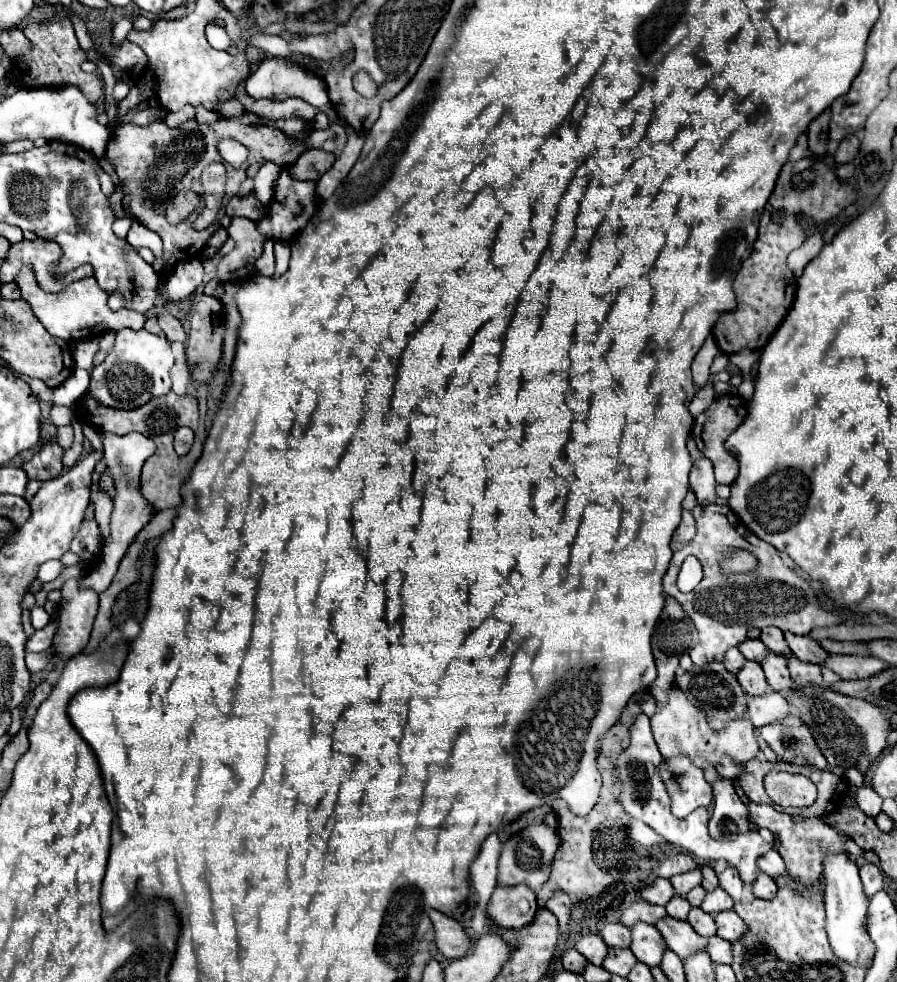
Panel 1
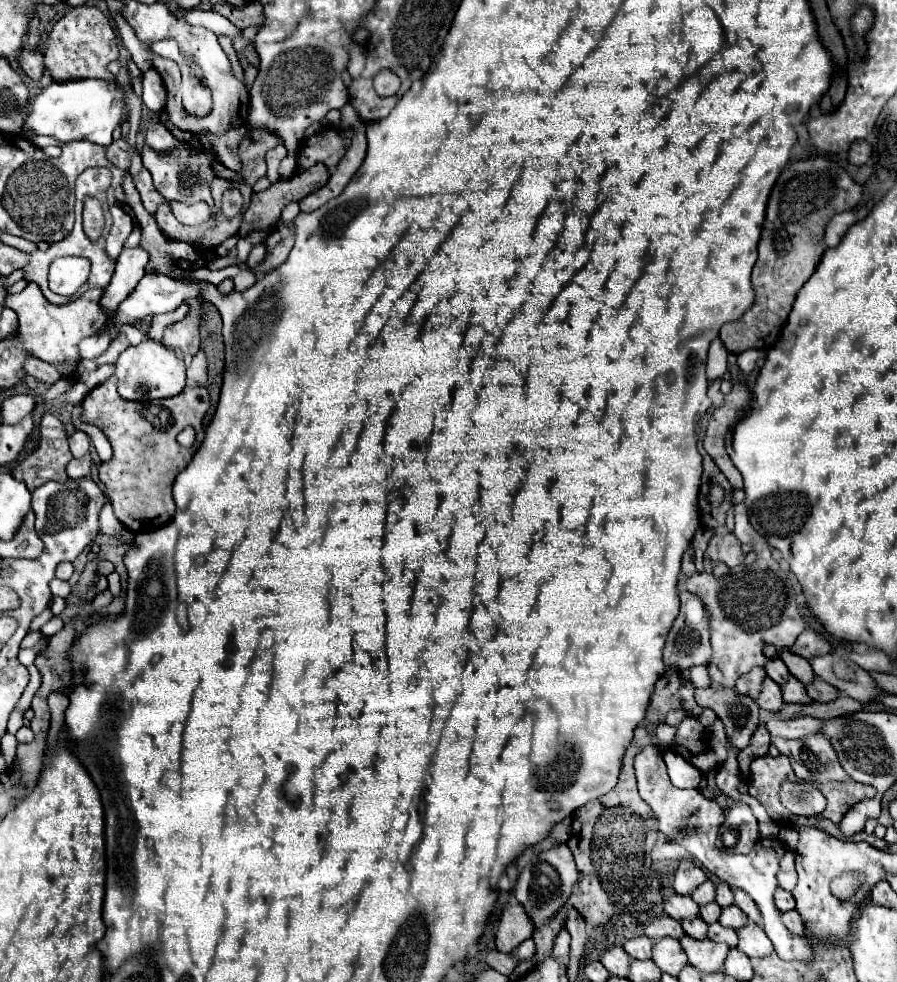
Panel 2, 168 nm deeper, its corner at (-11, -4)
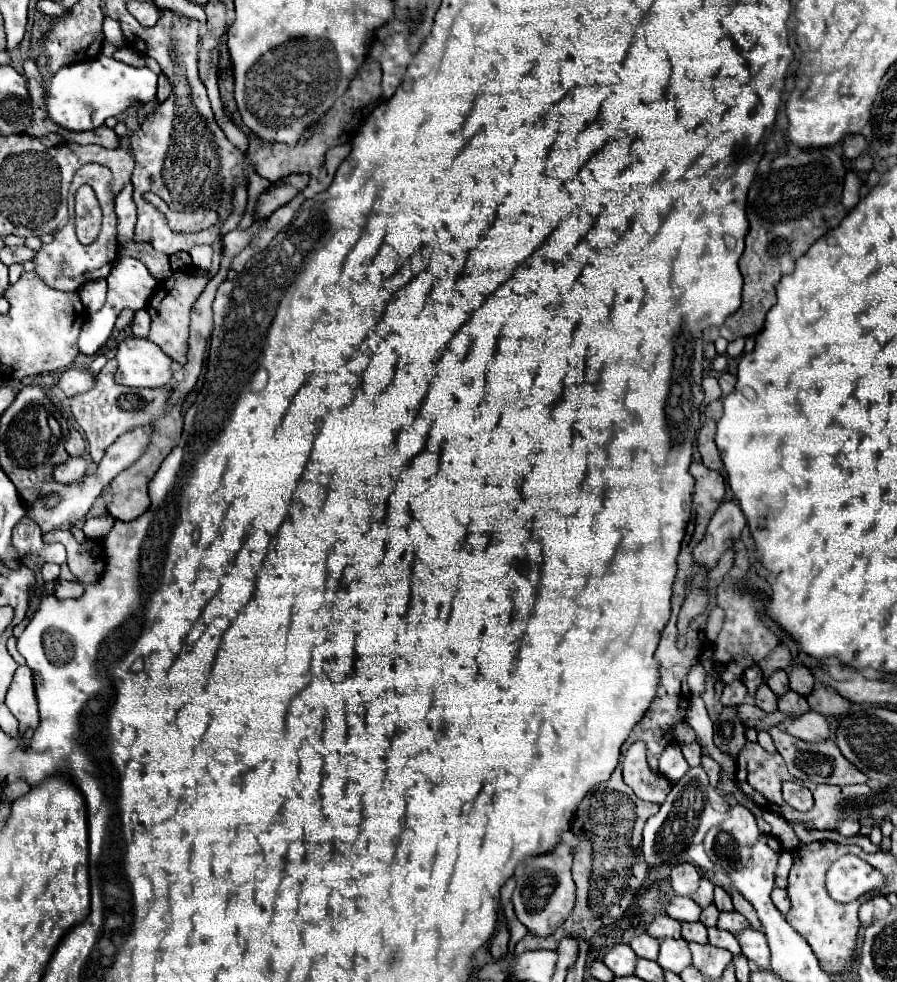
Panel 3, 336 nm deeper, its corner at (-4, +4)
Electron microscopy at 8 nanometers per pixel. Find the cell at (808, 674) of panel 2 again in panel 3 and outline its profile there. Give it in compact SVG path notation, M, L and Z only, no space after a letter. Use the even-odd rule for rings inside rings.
M794 664L788 678L790 678L790 688L792 688L794 692L802 694L802 696L810 694L812 688L814 688L814 684L816 684L812 672L810 672L806 666L802 666L802 664Z

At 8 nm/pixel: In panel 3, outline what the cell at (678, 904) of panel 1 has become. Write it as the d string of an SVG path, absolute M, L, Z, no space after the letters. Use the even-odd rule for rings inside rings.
M684 922L682 924L682 938L686 942L704 944L704 942L708 942L708 938L706 938L706 926L702 922Z

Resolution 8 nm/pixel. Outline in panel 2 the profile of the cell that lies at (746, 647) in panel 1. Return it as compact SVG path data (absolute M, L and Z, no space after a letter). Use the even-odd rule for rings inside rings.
M781 658L769 660L769 662L765 664L765 672L767 672L767 676L769 676L773 682L777 682L777 684L785 684L787 678L791 676L789 670L787 670L787 666L783 664Z

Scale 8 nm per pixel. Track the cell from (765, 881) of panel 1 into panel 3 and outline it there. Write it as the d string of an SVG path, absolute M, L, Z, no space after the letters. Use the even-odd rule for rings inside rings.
M774 888L774 890L772 890L772 900L774 900L774 906L776 906L782 914L788 912L788 908L790 908L790 900L788 900L786 890L782 890L782 888Z

